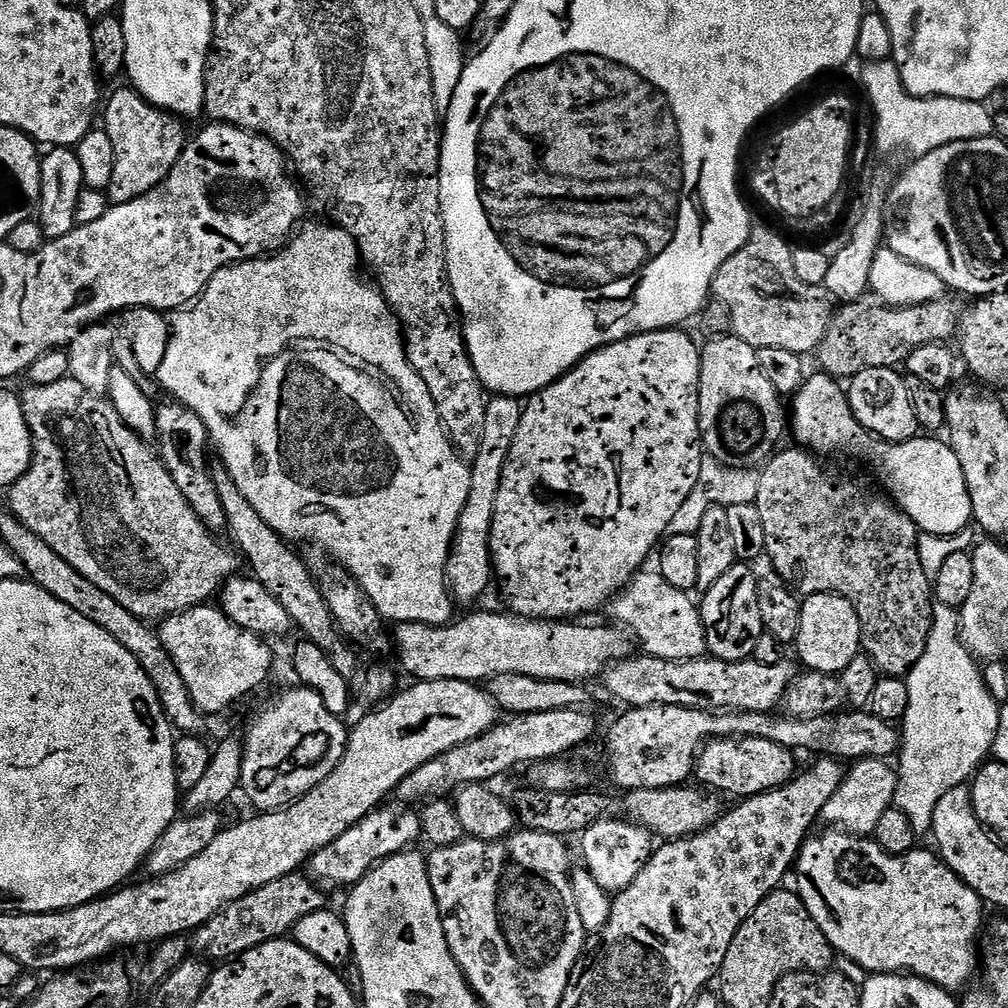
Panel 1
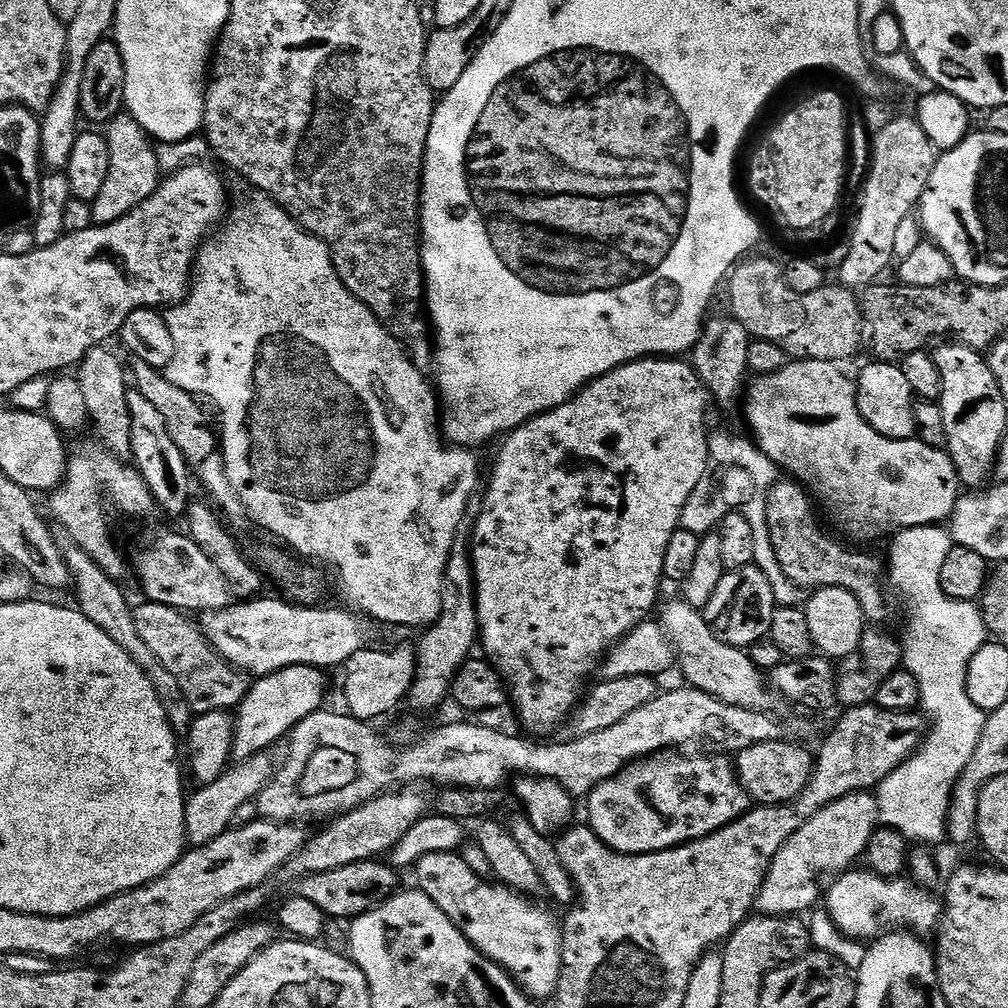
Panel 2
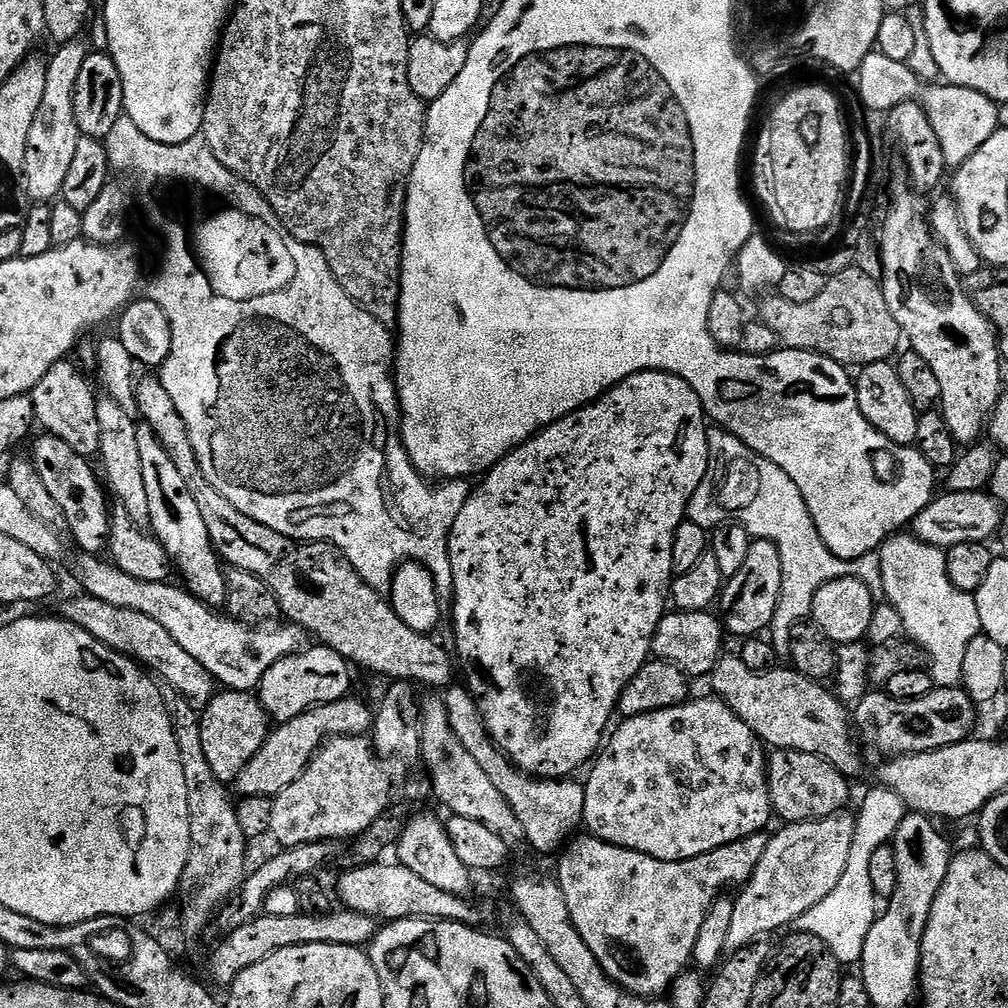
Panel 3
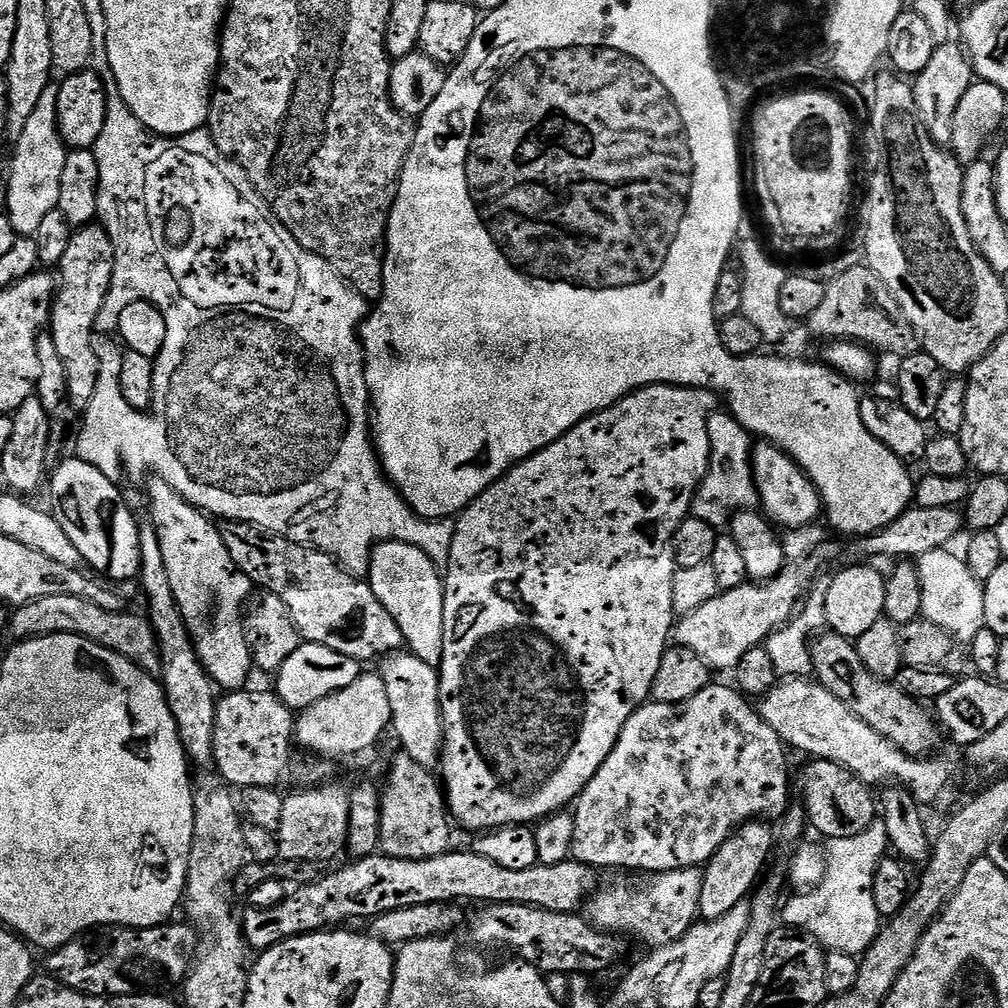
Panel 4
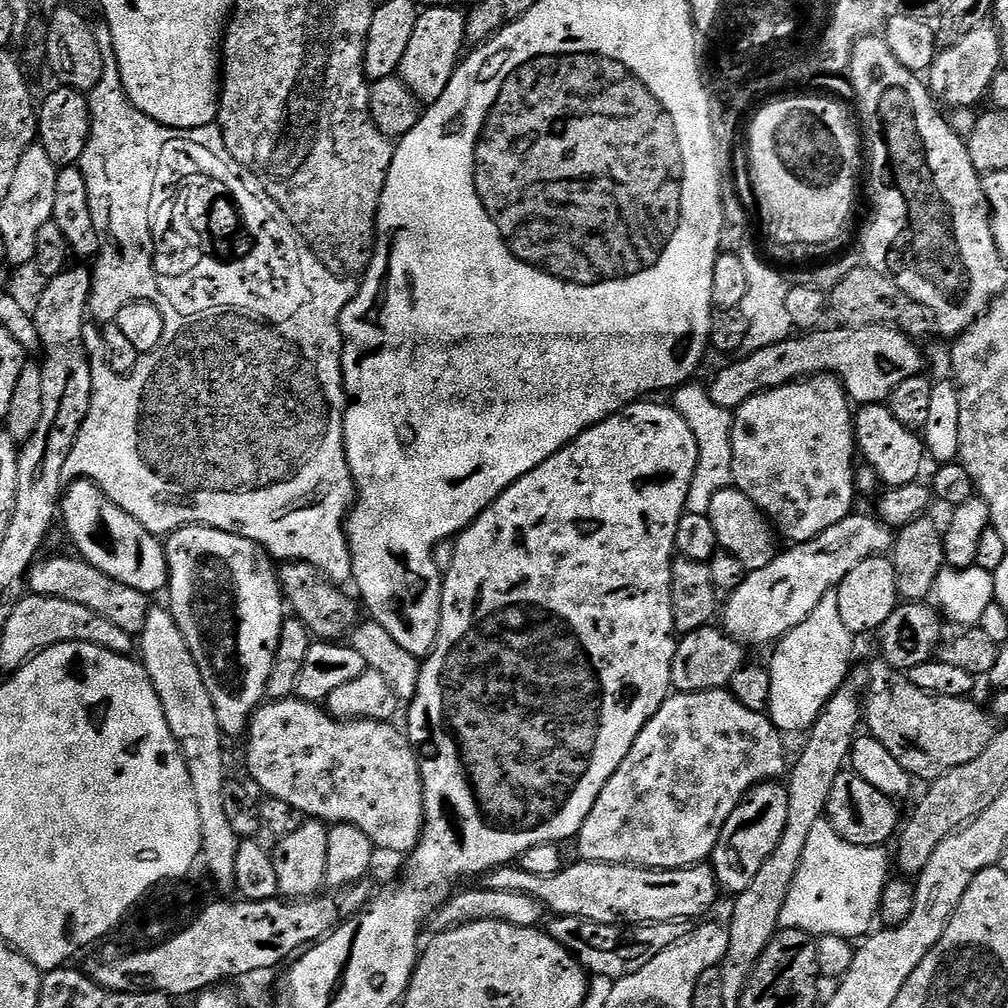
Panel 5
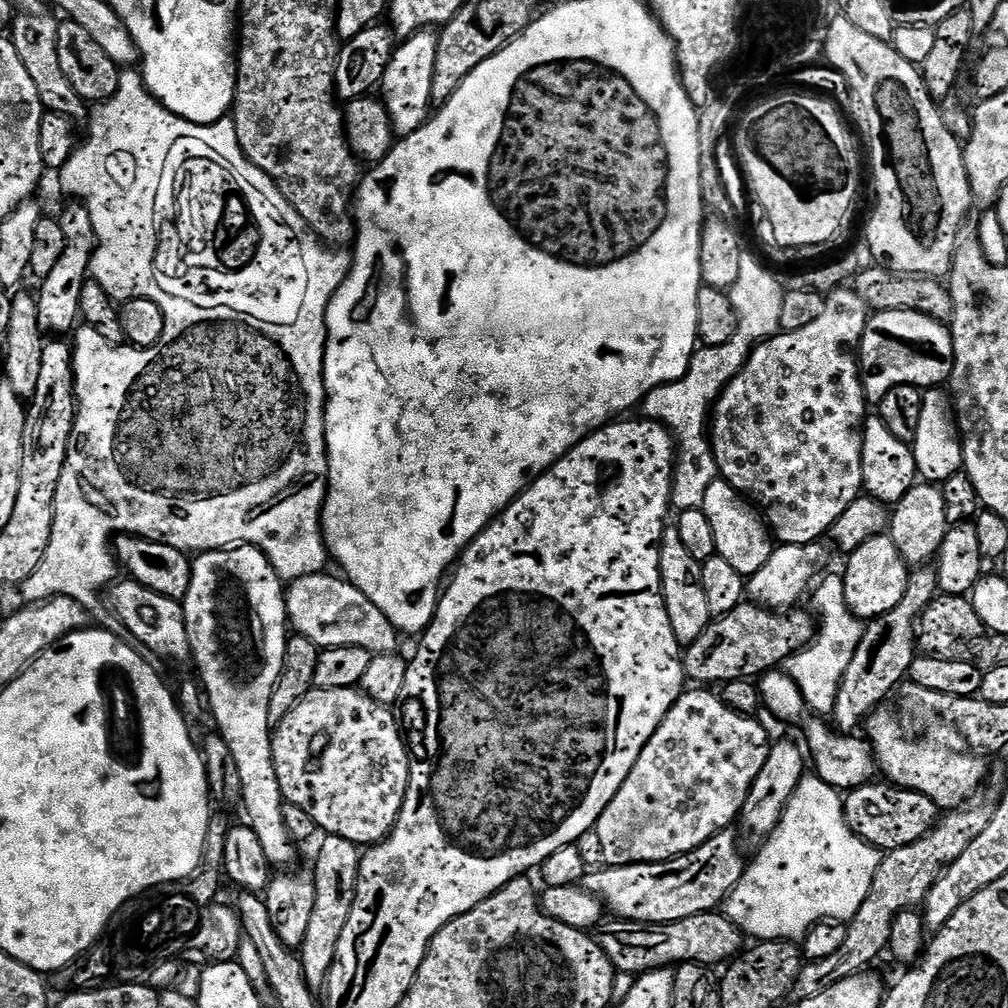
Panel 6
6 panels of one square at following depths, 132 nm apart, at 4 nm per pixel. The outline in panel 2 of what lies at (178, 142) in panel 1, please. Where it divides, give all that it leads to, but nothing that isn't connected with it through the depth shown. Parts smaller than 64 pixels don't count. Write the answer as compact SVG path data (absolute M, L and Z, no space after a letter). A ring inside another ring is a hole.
M121 114L108 121L106 135L110 146L110 171L106 174L106 183L98 193L98 198L90 202L93 225L109 224L118 222L118 218L126 218L130 210L156 193L162 179L161 155L157 145L133 116Z

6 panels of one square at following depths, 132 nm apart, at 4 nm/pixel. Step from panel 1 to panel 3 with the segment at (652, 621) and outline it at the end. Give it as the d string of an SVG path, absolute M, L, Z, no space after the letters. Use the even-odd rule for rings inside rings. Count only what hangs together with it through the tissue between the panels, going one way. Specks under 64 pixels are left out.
M736 654L721 655L712 671L710 683L711 691L725 700L730 710L734 710L734 714L738 714L738 718L742 718L742 722L746 722L746 726L750 726L750 730L754 730L769 749L802 750L829 760L849 778L859 774L861 749L854 739L849 709L839 696L829 689L828 693L823 683L788 666L777 666L771 672L755 672Z

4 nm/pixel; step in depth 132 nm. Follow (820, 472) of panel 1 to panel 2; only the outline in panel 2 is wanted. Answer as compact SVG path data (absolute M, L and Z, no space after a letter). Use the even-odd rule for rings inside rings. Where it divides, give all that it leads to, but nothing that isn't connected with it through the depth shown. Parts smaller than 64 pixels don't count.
M781 479L770 489L766 498L766 518L763 527L768 528L768 540L772 543L771 555L778 558L778 566L804 590L818 588L841 588L850 590L864 611L865 621L880 626L888 616L888 592L886 587L886 564L883 559L859 552L859 547L849 546L843 539L835 540L824 532L816 521L817 509L803 484L791 479Z

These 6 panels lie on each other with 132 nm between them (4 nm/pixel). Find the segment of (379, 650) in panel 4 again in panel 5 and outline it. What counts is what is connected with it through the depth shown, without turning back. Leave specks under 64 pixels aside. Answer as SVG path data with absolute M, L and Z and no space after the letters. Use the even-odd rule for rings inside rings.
M284 562L279 565L278 575L284 599L294 611L295 619L301 620L320 642L340 642L351 637L354 625L361 619L362 608L355 599L344 593L332 581L322 576L314 566L299 562Z

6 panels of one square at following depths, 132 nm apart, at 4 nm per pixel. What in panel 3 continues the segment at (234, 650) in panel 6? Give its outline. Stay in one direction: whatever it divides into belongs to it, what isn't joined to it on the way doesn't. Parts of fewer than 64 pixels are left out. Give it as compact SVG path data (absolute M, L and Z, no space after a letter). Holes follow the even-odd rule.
M141 423L136 433L138 454L142 458L142 478L150 502L150 531L172 559L183 587L204 604L219 609L228 603L228 578L220 557L212 547L210 534L206 534L206 522L202 522L202 514L194 498L190 498L190 490L186 490L186 481L175 468L174 461L166 455L166 450L162 450L162 442L158 442L150 426Z

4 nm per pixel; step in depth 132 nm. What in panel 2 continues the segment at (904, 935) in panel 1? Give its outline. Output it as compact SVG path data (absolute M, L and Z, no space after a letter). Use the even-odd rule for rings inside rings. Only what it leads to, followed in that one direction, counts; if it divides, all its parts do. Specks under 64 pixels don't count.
M849 870L837 875L826 888L826 911L833 922L839 926L846 936L857 942L871 942L877 936L885 936L888 932L907 930L917 934L929 934L937 931L942 915L942 904L932 897L929 889L908 878L887 880L877 872L867 870Z

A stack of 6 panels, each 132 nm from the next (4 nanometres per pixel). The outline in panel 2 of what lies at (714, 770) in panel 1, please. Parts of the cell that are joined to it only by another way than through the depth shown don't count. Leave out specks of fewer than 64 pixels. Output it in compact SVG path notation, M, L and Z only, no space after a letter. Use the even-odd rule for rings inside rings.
M775 740L774 742L758 742L758 746L750 746L746 750L735 753L734 763L736 765L736 777L740 784L748 792L749 797L757 805L762 804L791 804L806 790L814 771L814 756L807 752L805 745L791 740Z

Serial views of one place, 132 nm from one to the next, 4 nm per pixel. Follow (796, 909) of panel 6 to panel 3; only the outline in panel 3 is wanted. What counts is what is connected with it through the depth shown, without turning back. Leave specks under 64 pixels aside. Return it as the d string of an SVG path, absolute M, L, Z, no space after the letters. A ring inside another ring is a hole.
M875 786L864 796L860 804L860 813L855 813L856 829L854 830L854 842L850 842L850 862L846 862L846 870L842 870L842 878L838 886L814 906L814 910L806 910L802 918L798 918L794 925L795 931L814 934L814 938L822 938L833 956L841 965L859 965L862 958L862 946L866 946L866 934L874 926L878 915L878 898L874 894L874 886L870 886L868 871L870 870L870 858L878 846L889 843L892 835L898 830L898 822L906 814L902 798L889 788Z

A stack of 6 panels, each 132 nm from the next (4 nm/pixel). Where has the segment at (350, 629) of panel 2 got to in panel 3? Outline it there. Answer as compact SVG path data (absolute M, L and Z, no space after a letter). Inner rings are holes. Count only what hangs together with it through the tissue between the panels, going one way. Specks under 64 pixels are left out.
M80 554L76 560L76 580L81 584L87 595L98 598L102 602L110 602L110 606L122 606L122 610L138 610L138 614L146 614L146 618L154 618L154 622L160 623L186 650L186 654L192 655L197 662L202 662L206 670L215 676L217 685L223 686L230 692L252 692L259 689L260 680L278 662L287 656L294 656L301 651L306 644L306 633L303 628L291 622L272 622L267 626L249 626L241 620L234 620L223 611L211 608L204 604L195 594L176 582L142 582L140 578L130 578L130 574L122 574L115 564L96 554Z

